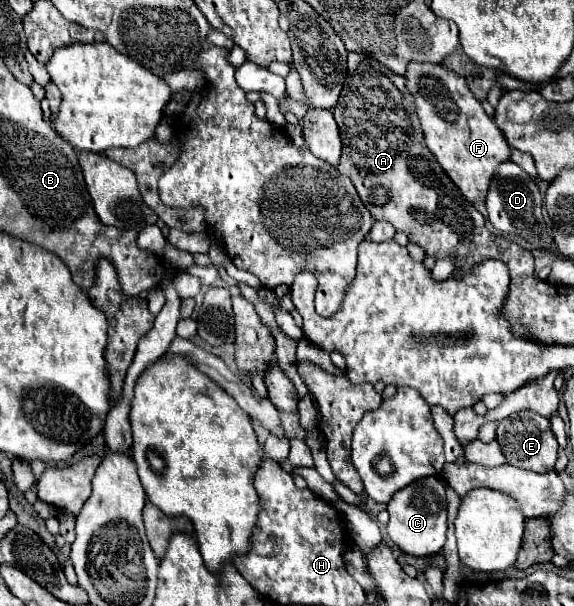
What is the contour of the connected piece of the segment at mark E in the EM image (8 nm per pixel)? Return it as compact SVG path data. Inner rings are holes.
M520 411L520 413L514 413L506 419L502 419L496 429L496 441L500 443L506 463L510 463L514 467L546 473L546 471L552 471L556 465L558 441L550 429L550 421L534 411Z

